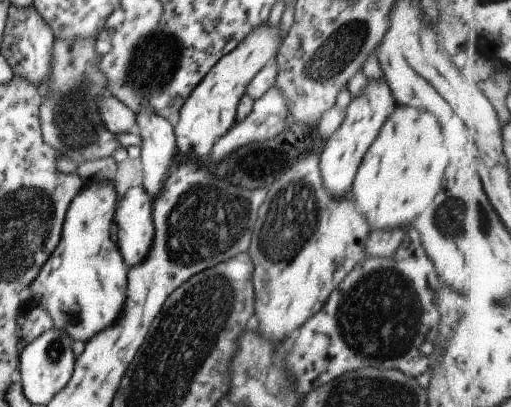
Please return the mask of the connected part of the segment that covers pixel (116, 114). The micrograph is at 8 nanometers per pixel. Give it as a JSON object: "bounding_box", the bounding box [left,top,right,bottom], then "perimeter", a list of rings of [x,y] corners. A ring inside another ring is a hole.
{"bounding_box":[100,96,138,135],"perimeter":[[[105,96],[100,101],[100,111],[105,126],[116,135],[124,135],[138,124],[136,114],[124,102],[113,96]]]}

